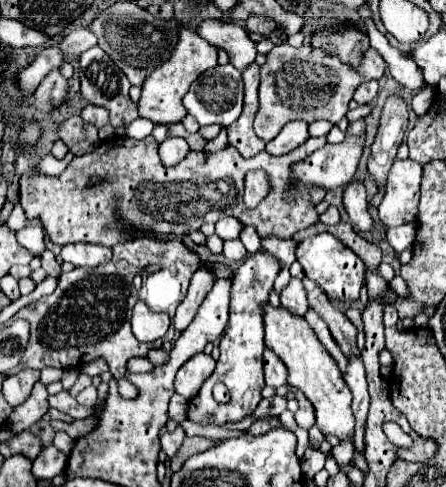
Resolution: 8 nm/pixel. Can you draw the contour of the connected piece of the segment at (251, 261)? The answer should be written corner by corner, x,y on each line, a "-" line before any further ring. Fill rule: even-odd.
256,252
258,256
250,256
236,270
232,282
232,300
230,300
230,322
226,332
220,338
220,358
212,376
202,384
200,392
188,404
188,420
196,424
216,424
224,426
226,422
240,422
248,414
254,412
258,402
262,400
264,374
262,374
262,352
264,352
264,324
262,324
262,308
268,304
270,290
280,272
280,264
274,256
266,252
-
216,382
224,382
230,392
230,402
218,404
212,398
212,386

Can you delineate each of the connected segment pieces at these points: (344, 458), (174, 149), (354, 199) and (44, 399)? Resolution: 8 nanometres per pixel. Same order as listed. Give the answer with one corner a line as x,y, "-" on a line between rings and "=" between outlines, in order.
350,440
341,442
338,445
332,447
332,453
339,465
347,465
351,462
354,454
354,447
=
166,138
160,144
160,158
162,158
164,166
174,166
174,164
182,162
188,152
190,152
190,148
184,138
=
352,182
344,192
344,208
350,216
350,220
362,230
362,232
374,232
376,220
370,214
366,188
362,182
=
36,382
30,398
12,410
8,426
12,432
22,432
30,428
34,422
38,422
46,412
48,412
48,390
42,382

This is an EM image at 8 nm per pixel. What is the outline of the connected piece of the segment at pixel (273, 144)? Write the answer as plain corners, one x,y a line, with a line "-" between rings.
294,120
294,122
288,122
276,138
266,142
266,150
274,156
280,156
298,148
306,138
308,138
308,124
302,120

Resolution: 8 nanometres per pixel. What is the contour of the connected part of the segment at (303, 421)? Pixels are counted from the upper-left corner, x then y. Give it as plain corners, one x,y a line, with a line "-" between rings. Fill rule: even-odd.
296,392
296,400
298,400
298,404
300,404
298,412
294,414
296,424
298,424
300,428
310,430
310,428
314,426
314,422
316,422
316,418
314,418
314,408
312,408
310,400
306,400
306,396
304,396
302,392

